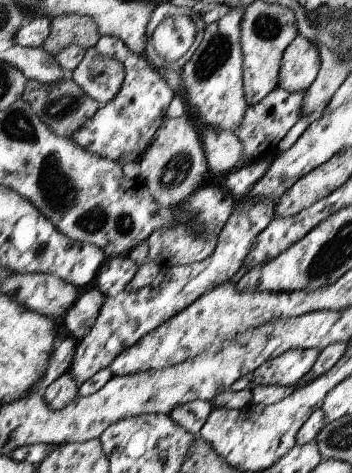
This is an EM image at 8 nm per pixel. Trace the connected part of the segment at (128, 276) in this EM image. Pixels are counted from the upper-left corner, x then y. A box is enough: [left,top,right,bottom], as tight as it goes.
[96,256,137,297]

